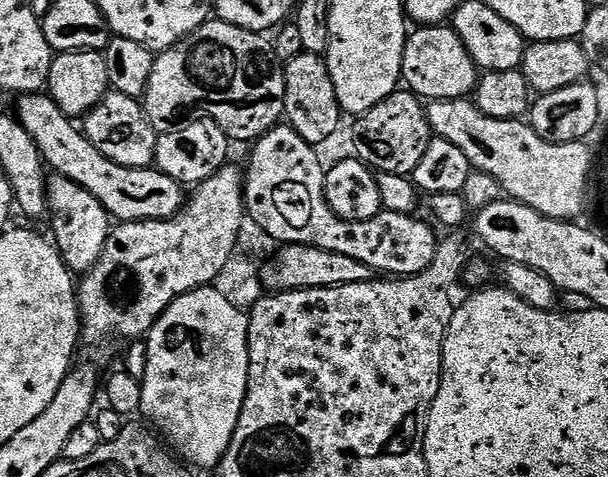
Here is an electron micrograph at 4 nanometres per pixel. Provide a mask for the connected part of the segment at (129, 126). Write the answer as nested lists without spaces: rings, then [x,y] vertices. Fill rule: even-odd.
[[[112,91],[96,108],[82,119],[82,130],[96,148],[110,161],[127,167],[152,167],[156,161],[158,132],[152,128],[141,100],[131,99],[122,93]]]

